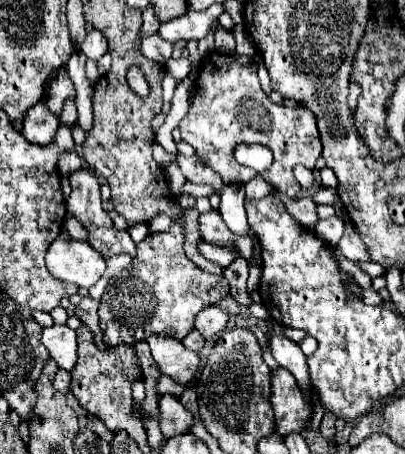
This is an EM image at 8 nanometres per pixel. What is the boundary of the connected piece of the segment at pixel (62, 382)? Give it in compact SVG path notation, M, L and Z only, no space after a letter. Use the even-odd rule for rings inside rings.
M60 369L54 377L54 387L60 391L60 393L70 393L70 371L64 371Z

